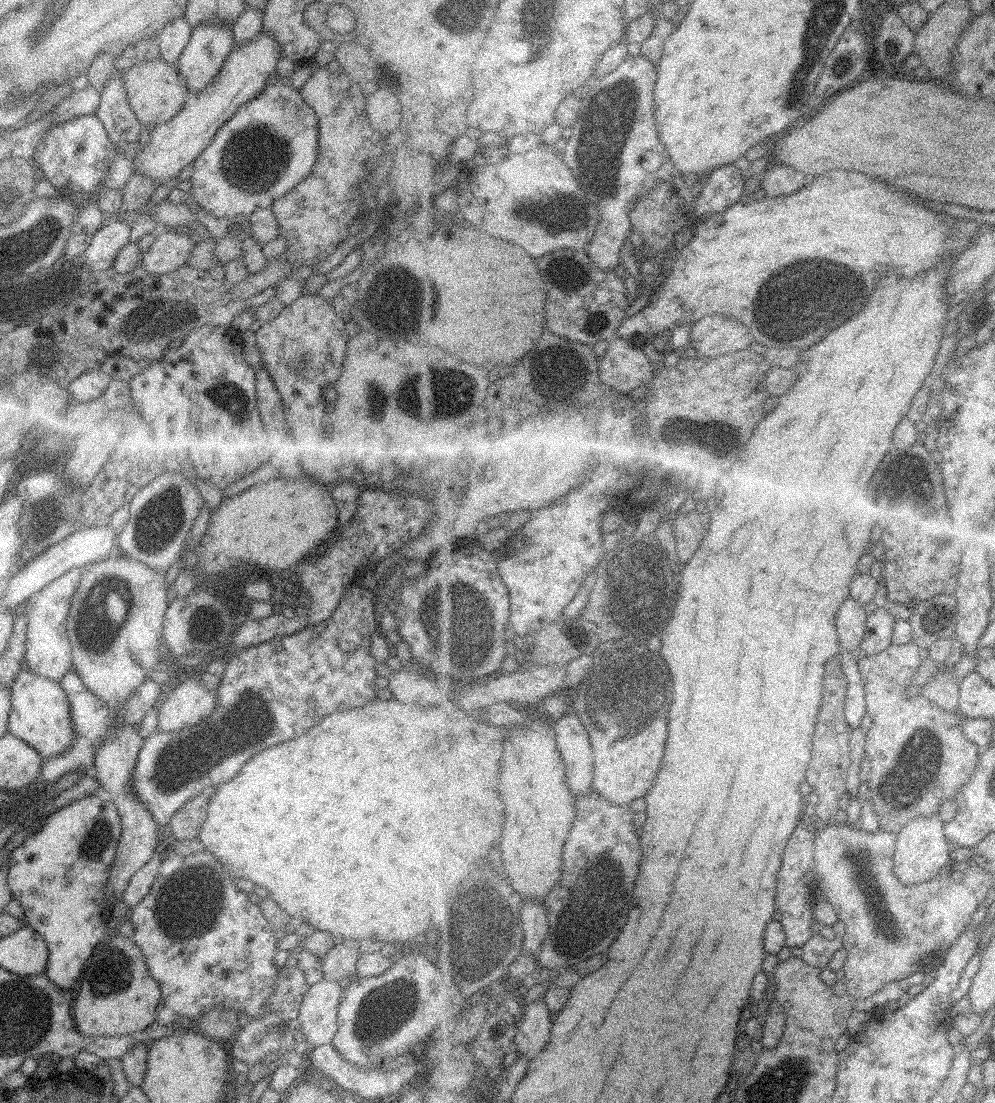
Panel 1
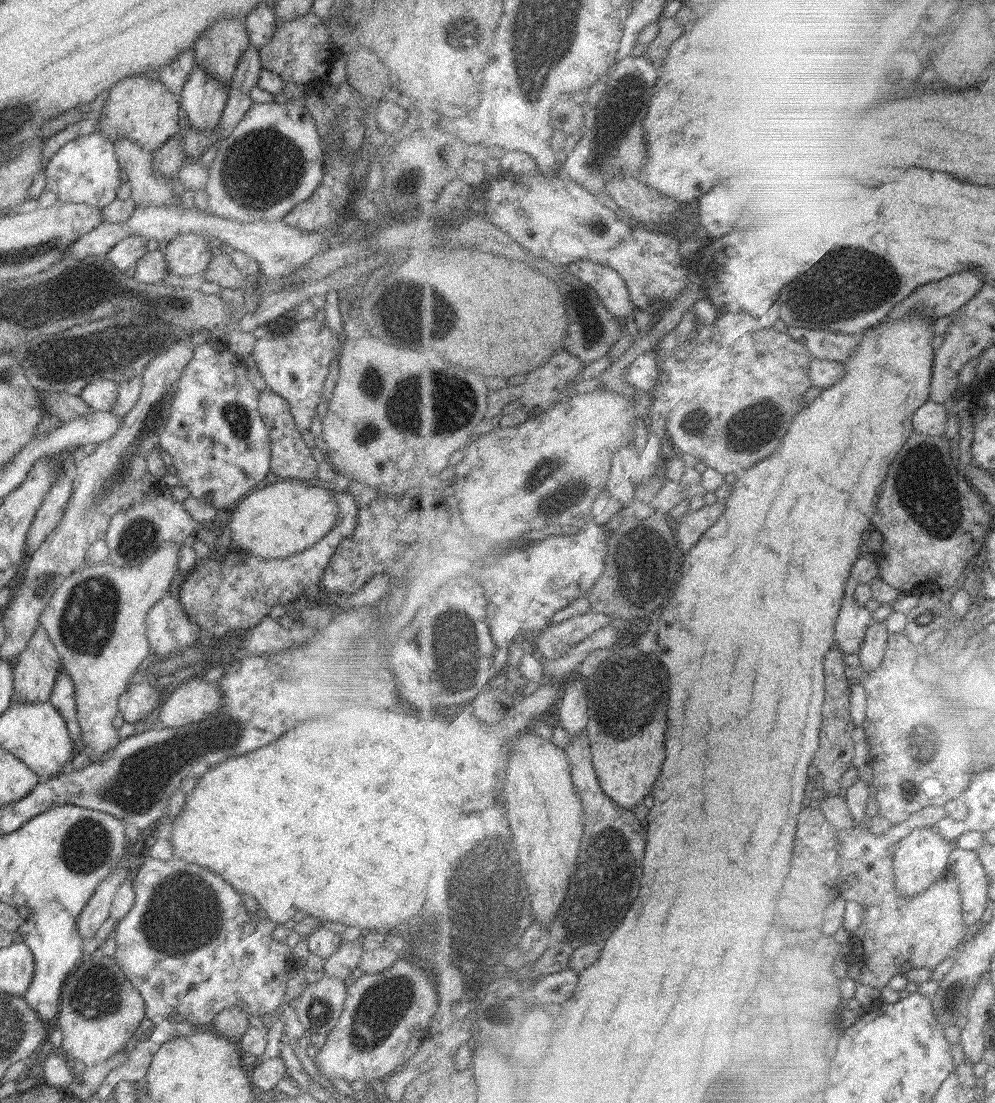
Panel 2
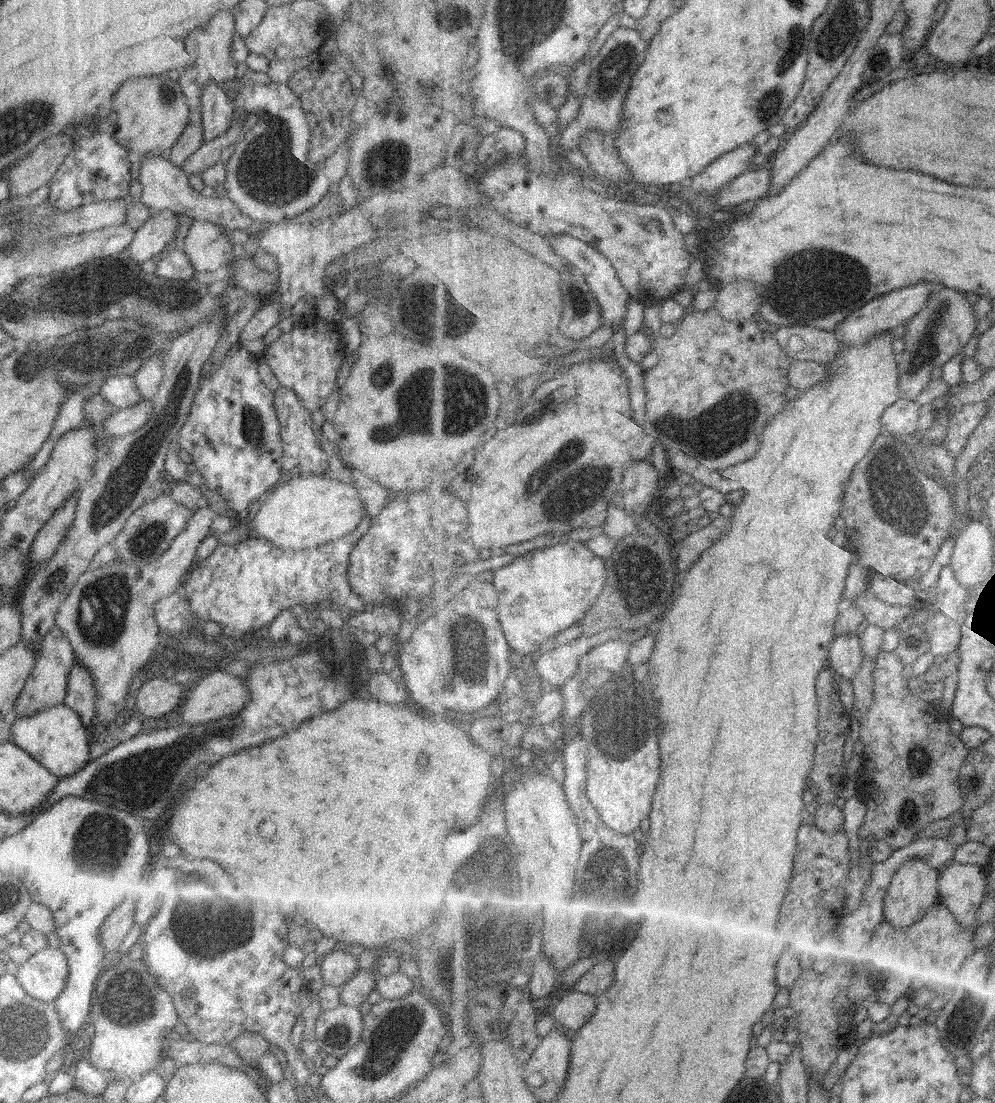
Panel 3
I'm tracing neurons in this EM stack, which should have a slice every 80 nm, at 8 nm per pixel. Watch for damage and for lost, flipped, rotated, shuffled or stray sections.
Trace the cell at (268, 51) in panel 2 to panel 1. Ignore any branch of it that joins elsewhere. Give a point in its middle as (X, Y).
(285, 11)

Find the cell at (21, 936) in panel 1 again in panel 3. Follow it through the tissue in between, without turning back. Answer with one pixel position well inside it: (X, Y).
(43, 976)

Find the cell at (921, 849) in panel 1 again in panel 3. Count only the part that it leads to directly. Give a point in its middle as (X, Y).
(917, 887)

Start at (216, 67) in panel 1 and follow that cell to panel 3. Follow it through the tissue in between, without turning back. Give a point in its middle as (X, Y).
(218, 111)

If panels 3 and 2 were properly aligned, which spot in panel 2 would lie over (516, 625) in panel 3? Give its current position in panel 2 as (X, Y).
(503, 628)

